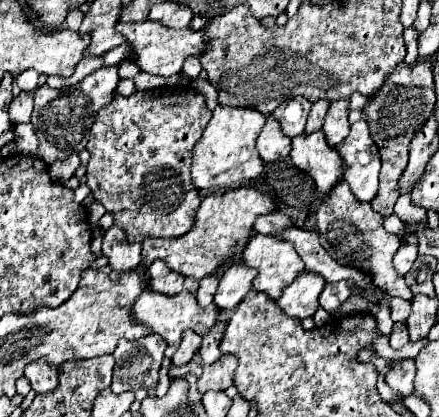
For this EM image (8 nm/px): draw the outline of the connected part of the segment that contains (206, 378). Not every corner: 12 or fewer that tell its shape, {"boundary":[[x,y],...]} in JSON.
{"boundary":[[221,355],[205,365],[199,393],[225,391],[233,381],[235,357]]}

